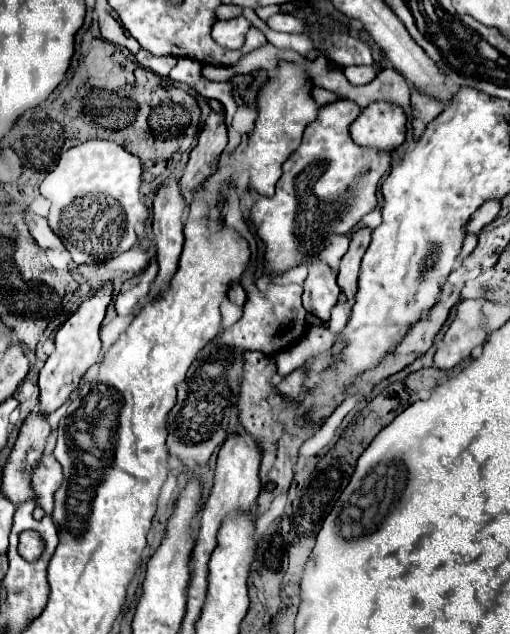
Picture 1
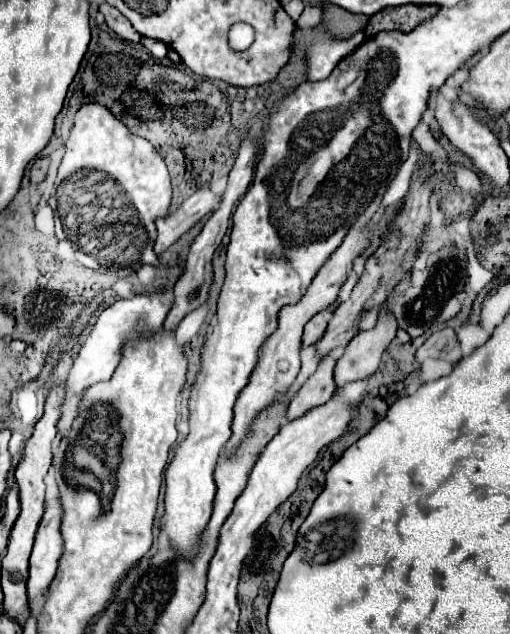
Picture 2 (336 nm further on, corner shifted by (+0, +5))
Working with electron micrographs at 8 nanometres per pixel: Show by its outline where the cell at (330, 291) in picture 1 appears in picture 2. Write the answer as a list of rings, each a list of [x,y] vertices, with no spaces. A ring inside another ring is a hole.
[[[320,312],[320,314],[316,314],[308,324],[306,324],[306,328],[304,328],[304,336],[302,336],[302,346],[304,348],[308,348],[308,346],[312,346],[312,344],[316,344],[322,336],[324,336],[324,332],[326,332],[326,326],[328,326],[328,322],[326,322],[326,318],[324,318],[324,314]]]

